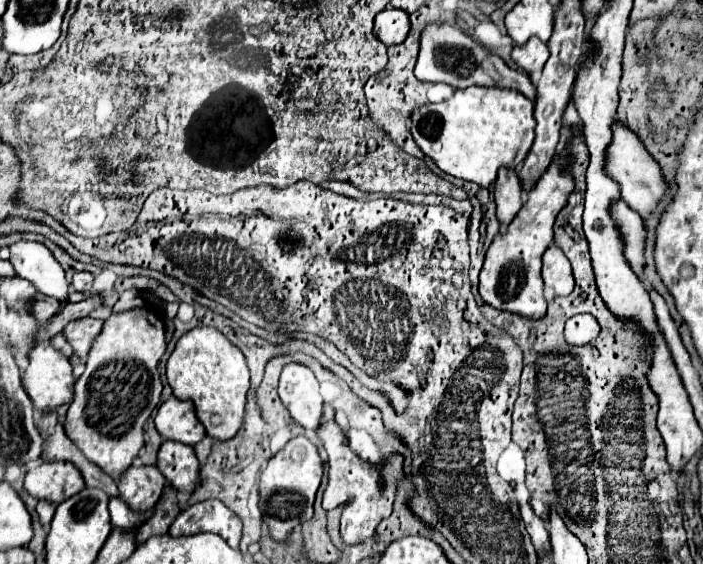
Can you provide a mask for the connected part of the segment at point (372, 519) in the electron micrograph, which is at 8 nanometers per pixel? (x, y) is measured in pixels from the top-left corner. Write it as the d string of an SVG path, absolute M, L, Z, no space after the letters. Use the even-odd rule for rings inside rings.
M323 417L319 429L315 429L315 435L323 441L323 445L327 445L327 453L329 453L329 485L323 493L323 509L345 505L341 515L341 537L345 545L357 545L373 537L377 525L391 515L397 485L399 481L405 479L405 469L403 469L405 459L403 455L393 453L389 459L385 459L381 467L371 465L349 447L347 433L335 419Z

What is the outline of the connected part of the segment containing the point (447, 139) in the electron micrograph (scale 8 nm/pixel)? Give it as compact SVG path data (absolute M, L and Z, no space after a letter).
M471 85L441 103L427 103L411 115L411 135L421 151L447 175L489 187L499 167L517 169L535 139L535 103L515 89Z

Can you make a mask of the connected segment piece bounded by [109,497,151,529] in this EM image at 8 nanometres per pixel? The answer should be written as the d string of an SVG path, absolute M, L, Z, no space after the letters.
M119 497L109 499L109 513L111 513L111 525L113 527L123 527L123 529L137 527L151 517L151 511L145 513L145 515L139 515L135 511L131 511Z

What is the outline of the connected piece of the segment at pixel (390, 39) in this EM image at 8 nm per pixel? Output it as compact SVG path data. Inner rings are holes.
M387 7L375 17L375 37L383 41L385 45L397 45L407 39L407 33L411 29L409 13L403 9L393 9Z

